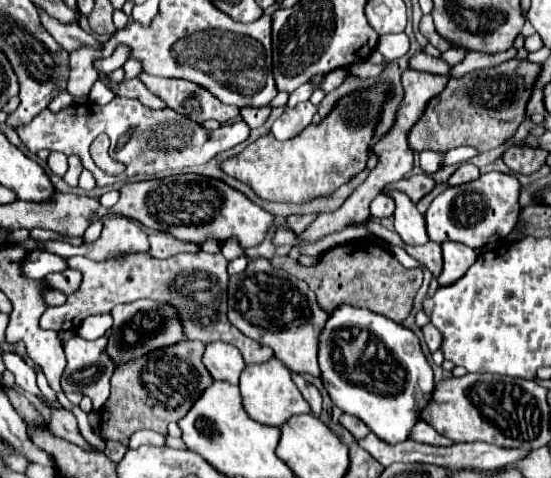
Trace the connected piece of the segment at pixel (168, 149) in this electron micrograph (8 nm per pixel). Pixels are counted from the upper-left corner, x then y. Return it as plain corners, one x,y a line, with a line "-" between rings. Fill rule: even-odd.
114,97
108,105
96,105
96,103
72,103
70,107
54,113
50,109
44,109
40,115
34,117
34,121
26,127
18,127
18,137
28,147
30,153
38,153
40,149
48,151
60,151
64,155
78,155
82,159
82,165
92,171
96,185
106,187
112,183
118,183
120,179
134,177
136,173
156,175
158,171
166,169
182,169
190,165
202,165
210,161
216,153
222,153
226,149
232,149
234,145
248,139
248,125
244,121
222,125
220,129
206,131
200,123
194,123
170,107
166,109
148,109
136,99
122,99
-
106,133
110,137
110,157
114,161
120,161
126,165
126,173
112,177
104,173
96,163
92,161
88,147
90,143
100,135
-
130,133
130,141
118,149
120,135

